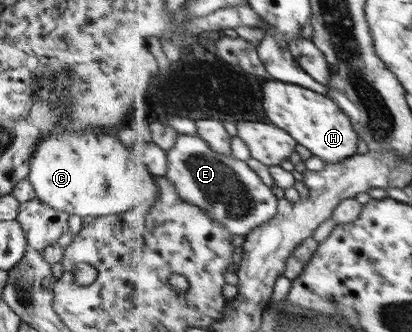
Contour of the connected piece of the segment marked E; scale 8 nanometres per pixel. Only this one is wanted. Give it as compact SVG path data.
M181 134L177 144L168 151L170 168L166 177L175 183L178 191L188 202L201 206L217 220L221 222L229 232L242 237L249 237L261 225L266 224L279 213L280 198L274 189L263 182L263 177L251 167L248 160L243 161L227 154L219 153L214 147L200 135Z

